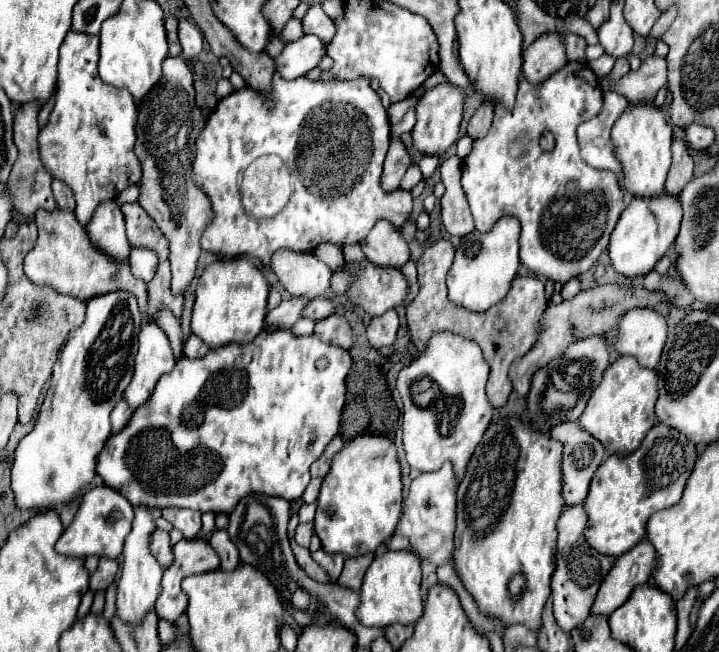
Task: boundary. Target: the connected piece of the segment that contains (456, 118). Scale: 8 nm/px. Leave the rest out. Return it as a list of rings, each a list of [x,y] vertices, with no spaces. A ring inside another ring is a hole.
[[[439,84],[423,94],[423,98],[417,104],[417,124],[411,132],[413,146],[421,154],[443,154],[449,150],[449,146],[459,138],[459,124],[463,114],[463,92],[451,84]]]

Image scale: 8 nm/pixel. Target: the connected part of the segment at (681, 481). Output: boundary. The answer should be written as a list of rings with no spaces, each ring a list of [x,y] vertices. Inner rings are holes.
[[[665,424],[653,426],[633,454],[623,458],[609,456],[597,468],[583,504],[589,518],[589,530],[585,530],[587,542],[597,552],[613,558],[631,550],[631,546],[635,546],[645,536],[645,522],[649,516],[671,508],[681,500],[695,460],[695,444]]]

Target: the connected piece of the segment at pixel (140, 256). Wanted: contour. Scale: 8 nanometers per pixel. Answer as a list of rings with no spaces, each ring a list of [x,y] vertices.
[[[135,248],[131,252],[131,262],[129,262],[135,278],[143,282],[151,282],[155,272],[157,272],[157,254],[149,248]]]

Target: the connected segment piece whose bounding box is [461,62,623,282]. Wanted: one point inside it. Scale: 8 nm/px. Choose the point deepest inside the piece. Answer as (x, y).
(568, 210)

